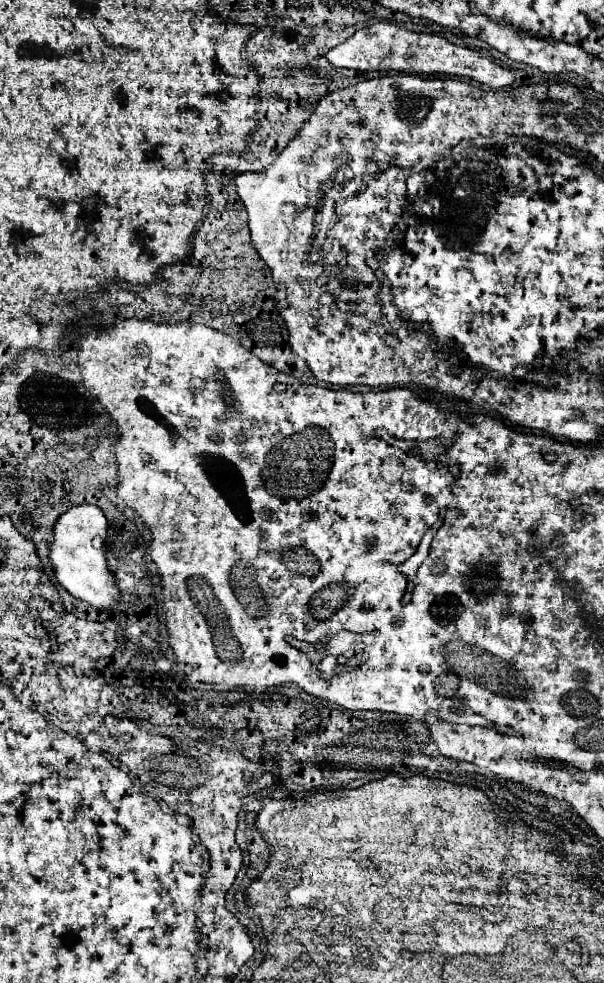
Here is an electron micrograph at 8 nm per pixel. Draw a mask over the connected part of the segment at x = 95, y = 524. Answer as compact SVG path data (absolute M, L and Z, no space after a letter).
M81 504L59 516L55 522L55 542L51 544L51 566L59 584L75 598L85 600L97 610L111 610L119 604L121 592L115 582L115 574L109 570L105 558L107 518L91 504Z

